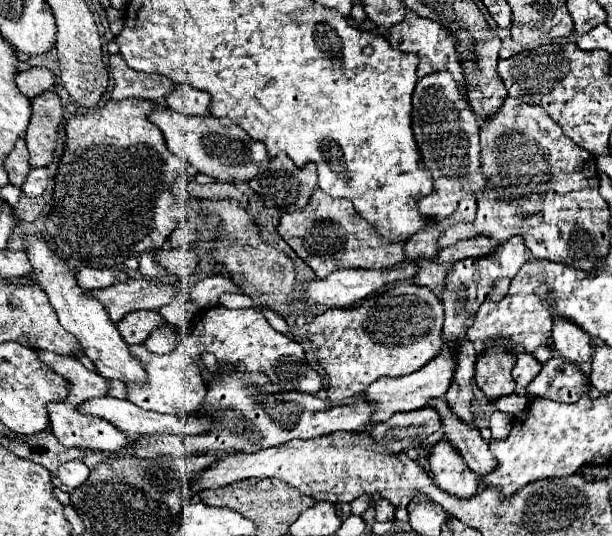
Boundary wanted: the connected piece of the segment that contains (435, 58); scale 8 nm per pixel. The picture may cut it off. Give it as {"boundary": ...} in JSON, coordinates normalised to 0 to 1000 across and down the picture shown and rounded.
{"boundary":[[[672,32],[672,35],[665,35],[665,50],[639,50],[639,58],[632,62],[632,76],[639,80],[642,91],[662,95],[662,99],[678,99],[685,106],[685,121],[681,121],[685,147],[691,140],[704,140],[714,132],[734,132],[740,140],[740,147],[747,151],[753,177],[763,177],[757,114],[753,114],[753,103],[747,95],[747,69],[740,62],[734,62],[727,50],[721,50],[717,43],[711,43],[704,35]]]}

